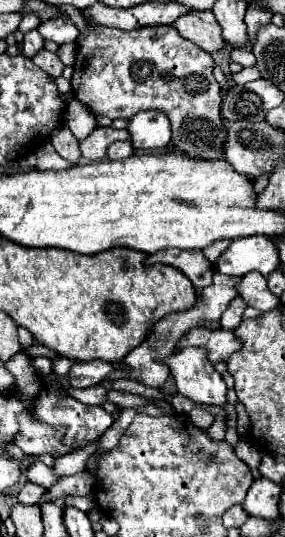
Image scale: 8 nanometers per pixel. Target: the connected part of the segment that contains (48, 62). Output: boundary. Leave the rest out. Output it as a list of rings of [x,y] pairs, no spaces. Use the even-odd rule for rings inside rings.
[[[40,50],[40,54],[36,54],[36,66],[42,68],[44,72],[48,72],[52,78],[58,78],[62,76],[62,70],[64,70],[64,64],[60,60],[58,54],[54,52],[48,52],[48,50]]]

